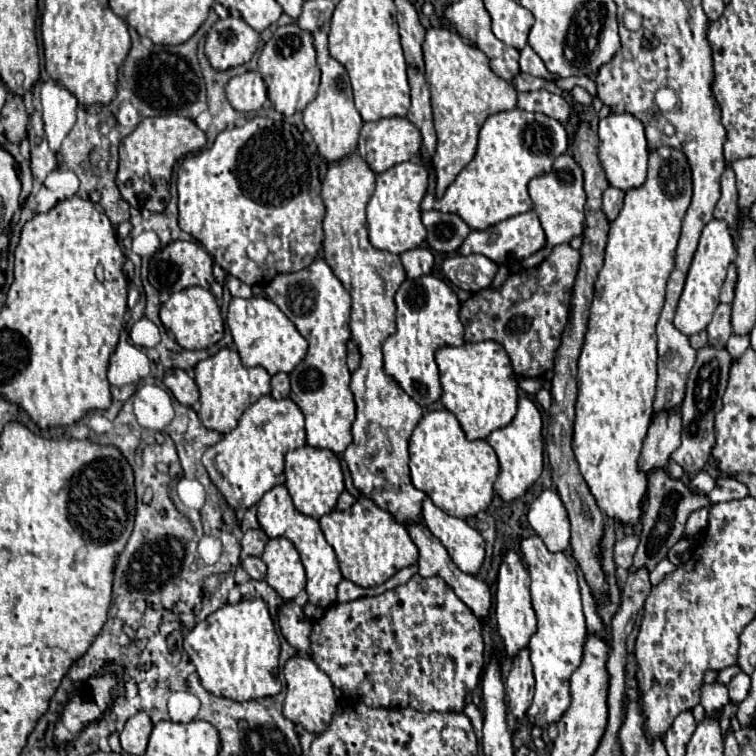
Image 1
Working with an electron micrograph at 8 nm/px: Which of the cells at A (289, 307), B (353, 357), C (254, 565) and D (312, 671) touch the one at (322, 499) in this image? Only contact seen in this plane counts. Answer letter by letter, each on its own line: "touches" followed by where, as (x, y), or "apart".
A: touches (323, 448)
B: apart
C: apart
D: apart

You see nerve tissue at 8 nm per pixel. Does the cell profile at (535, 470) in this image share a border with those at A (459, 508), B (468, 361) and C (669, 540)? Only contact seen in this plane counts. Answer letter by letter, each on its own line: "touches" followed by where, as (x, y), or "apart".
A: touches (498, 464)
B: touches (508, 423)
C: apart

